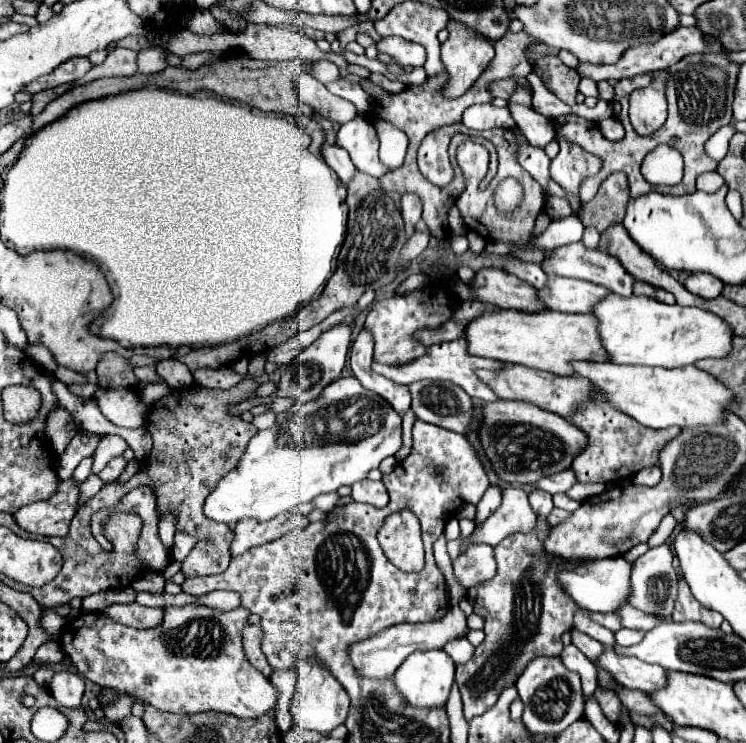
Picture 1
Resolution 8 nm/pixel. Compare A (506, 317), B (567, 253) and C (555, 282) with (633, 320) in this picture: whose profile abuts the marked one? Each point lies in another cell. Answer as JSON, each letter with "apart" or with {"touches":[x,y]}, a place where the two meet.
{"A":{"touches":[600,337]},"B":{"touches":[621,295]},"C":{"touches":[599,302]}}

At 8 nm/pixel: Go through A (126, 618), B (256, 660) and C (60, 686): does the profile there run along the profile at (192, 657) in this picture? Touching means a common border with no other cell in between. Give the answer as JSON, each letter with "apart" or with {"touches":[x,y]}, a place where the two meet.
{"A":{"touches":[134,627]},"B":{"touches":[245,654]},"C":{"touches":[79,674]}}

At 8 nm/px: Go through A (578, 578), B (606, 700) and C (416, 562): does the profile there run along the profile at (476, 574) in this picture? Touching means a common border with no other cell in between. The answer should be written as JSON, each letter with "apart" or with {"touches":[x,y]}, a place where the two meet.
{"A":"apart","B":"apart","C":"apart"}

